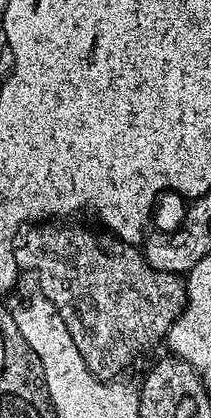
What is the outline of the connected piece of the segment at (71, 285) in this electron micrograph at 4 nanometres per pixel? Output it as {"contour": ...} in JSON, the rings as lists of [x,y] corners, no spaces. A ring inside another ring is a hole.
{"contour":[[[103,232],[95,233],[95,242],[101,248],[103,256],[93,256],[93,260],[79,260],[80,264],[73,264],[73,270],[57,270],[57,280],[51,284],[49,282],[49,292],[45,295],[53,305],[61,312],[61,316],[65,320],[65,328],[69,328],[69,336],[73,336],[73,344],[77,344],[77,352],[81,352],[81,360],[85,360],[85,368],[89,368],[89,372],[93,372],[95,378],[104,380],[115,380],[138,360],[142,354],[147,354],[154,348],[158,342],[162,343],[166,339],[167,334],[173,328],[173,324],[181,315],[183,315],[183,306],[187,303],[187,287],[184,279],[177,274],[166,274],[157,268],[153,268],[147,263],[143,256],[143,251],[138,245],[130,242],[124,242],[114,236],[108,236]]]}

